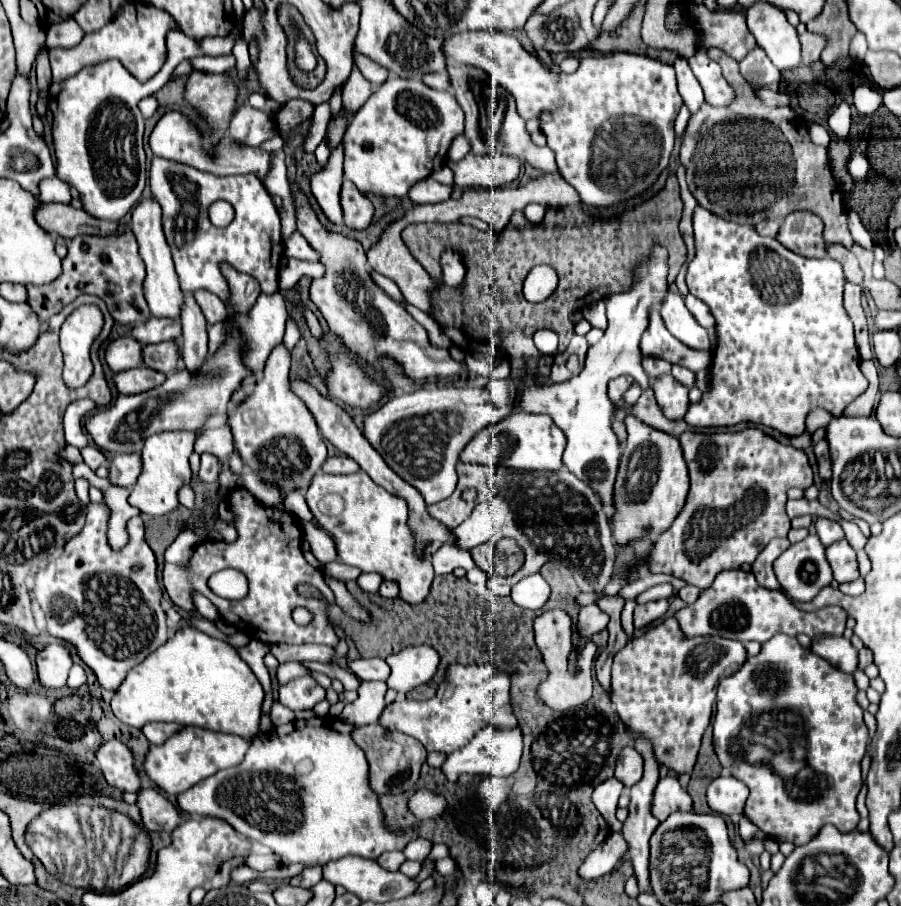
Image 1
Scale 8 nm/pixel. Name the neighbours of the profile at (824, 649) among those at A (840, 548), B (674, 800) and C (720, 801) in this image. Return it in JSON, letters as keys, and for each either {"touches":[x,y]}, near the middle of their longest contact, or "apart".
{"A":"apart","B":"apart","C":"apart"}

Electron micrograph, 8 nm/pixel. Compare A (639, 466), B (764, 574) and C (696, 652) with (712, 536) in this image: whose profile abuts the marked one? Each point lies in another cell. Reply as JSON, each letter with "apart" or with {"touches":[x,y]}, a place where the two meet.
{"A":{"touches":[688,486]},"B":{"touches":[766,545]},"C":"apart"}

